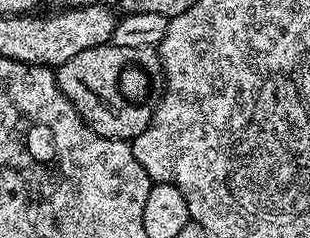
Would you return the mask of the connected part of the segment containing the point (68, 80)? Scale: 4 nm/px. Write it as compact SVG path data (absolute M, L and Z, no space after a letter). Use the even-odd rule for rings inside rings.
M112 43L108 45L100 45L99 47L91 47L91 51L82 51L80 55L67 59L67 63L56 66L57 86L63 91L63 95L67 95L67 99L71 99L71 103L75 107L75 111L79 111L79 115L96 131L100 137L112 137L119 141L129 141L137 137L142 131L149 126L153 118L153 110L155 108L155 93L153 97L153 85L157 91L165 88L165 72L162 71L159 64L159 53L156 48L140 49L139 47L115 46Z

